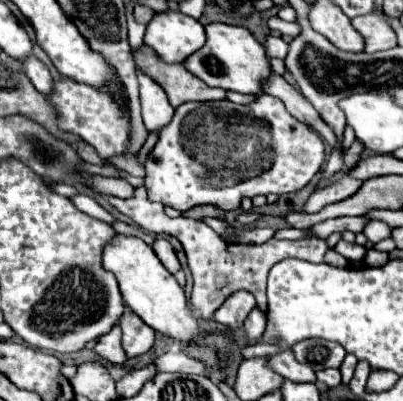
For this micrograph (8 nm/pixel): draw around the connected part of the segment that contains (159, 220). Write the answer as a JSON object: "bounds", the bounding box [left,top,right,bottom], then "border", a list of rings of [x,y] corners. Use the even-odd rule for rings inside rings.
{"bounds":[107,186,327,320],"border":[[[137,186],[133,196],[129,200],[121,200],[115,196],[107,198],[111,206],[115,206],[121,214],[129,216],[137,226],[145,228],[147,232],[167,232],[175,236],[187,254],[187,262],[193,274],[193,292],[191,292],[191,304],[203,320],[211,320],[215,310],[237,290],[247,290],[255,296],[257,306],[267,314],[267,296],[265,296],[265,286],[267,286],[267,274],[273,264],[285,260],[285,258],[299,258],[307,260],[313,264],[323,262],[323,256],[327,252],[327,242],[321,238],[311,238],[311,240],[269,240],[261,246],[241,246],[235,242],[225,242],[221,240],[205,222],[197,222],[185,216],[179,218],[169,218],[163,212],[163,204],[149,202],[147,192],[143,186]]]}

